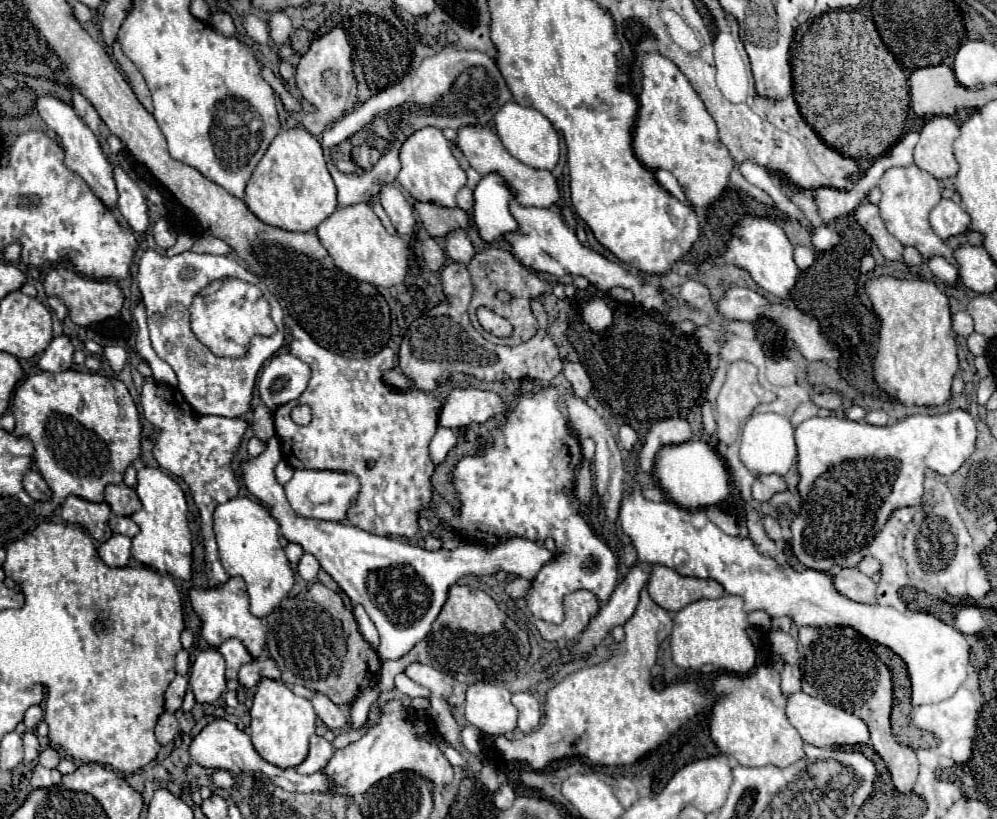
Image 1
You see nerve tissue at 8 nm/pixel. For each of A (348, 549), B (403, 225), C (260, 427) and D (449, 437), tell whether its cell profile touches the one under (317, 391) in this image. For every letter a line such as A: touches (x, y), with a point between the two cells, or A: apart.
A: touches (375, 533)
B: apart
C: touches (273, 424)
D: touches (428, 447)

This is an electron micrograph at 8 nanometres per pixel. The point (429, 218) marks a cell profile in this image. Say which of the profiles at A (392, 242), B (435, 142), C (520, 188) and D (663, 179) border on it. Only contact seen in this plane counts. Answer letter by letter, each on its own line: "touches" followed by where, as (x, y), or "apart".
A: apart
B: touches (435, 203)
C: apart
D: apart

